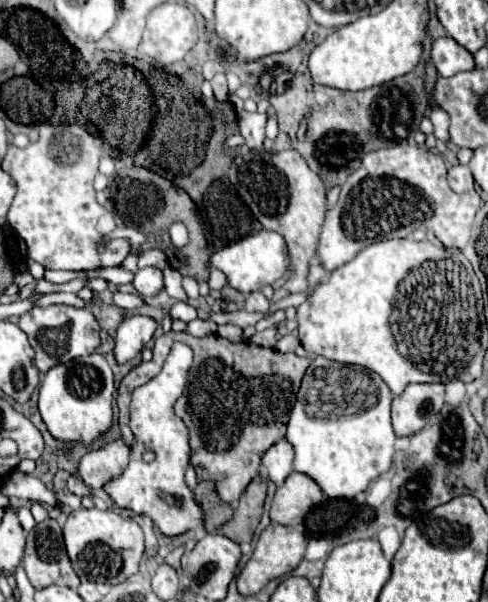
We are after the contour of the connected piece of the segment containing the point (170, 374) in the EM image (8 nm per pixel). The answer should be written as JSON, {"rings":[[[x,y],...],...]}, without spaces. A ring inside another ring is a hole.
{"rings":[[[175,343],[163,363],[161,373],[135,389],[129,423],[135,435],[135,445],[131,447],[133,457],[123,475],[105,485],[105,491],[111,495],[117,507],[151,517],[165,535],[181,535],[193,527],[203,525],[201,507],[183,481],[185,469],[189,465],[189,433],[185,423],[173,413],[173,403],[187,385],[191,363],[191,349],[185,343]],[[143,451],[153,451],[155,459],[151,463],[143,461]]]}

